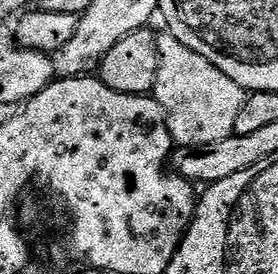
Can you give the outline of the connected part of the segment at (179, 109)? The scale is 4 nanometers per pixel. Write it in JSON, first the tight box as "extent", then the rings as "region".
{"extent":[154,31,246,145],"region":[[[164,31],[157,36],[156,47],[160,62],[158,63],[158,75],[154,96],[156,102],[164,109],[164,118],[168,121],[168,130],[173,142],[181,145],[205,145],[206,143],[218,143],[218,139],[226,139],[234,134],[234,123],[238,123],[238,111],[242,111],[242,103],[246,96],[246,90],[234,79],[230,79],[214,63],[202,59],[190,47],[186,47],[170,32]]]}

